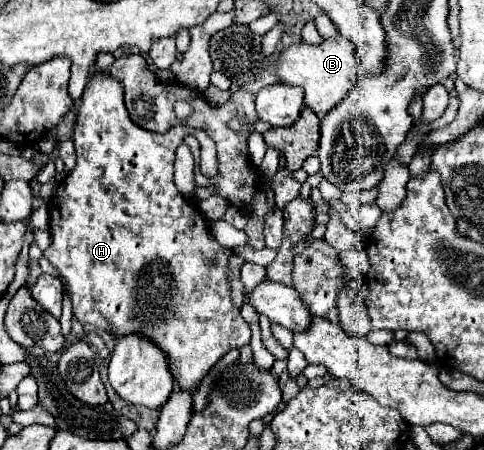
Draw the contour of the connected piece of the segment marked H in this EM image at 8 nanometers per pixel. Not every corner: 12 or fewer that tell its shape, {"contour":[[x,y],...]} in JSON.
{"contour":[[91,74],[47,204],[73,316],[195,392],[251,340],[175,150]]}

